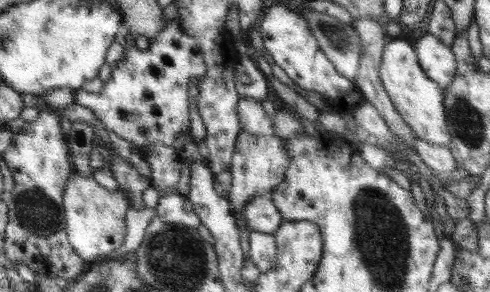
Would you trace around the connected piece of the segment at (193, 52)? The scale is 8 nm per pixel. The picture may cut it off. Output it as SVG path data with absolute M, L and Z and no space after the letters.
M173 21L167 23L163 27L163 31L151 39L146 50L140 50L135 45L125 46L123 58L119 60L119 64L111 68L111 77L103 83L101 91L91 93L82 88L75 89L74 103L91 108L107 131L113 131L117 136L131 142L139 150L139 154L146 158L147 150L149 150L147 146L163 144L163 146L173 148L173 144L179 136L183 136L185 132L189 134L191 116L189 115L187 88L189 88L191 79L197 78L200 80L205 76L205 73L207 73L207 66L197 40L181 31L180 24Z

